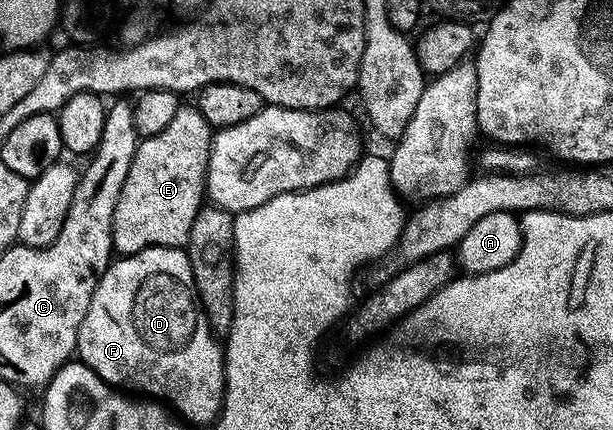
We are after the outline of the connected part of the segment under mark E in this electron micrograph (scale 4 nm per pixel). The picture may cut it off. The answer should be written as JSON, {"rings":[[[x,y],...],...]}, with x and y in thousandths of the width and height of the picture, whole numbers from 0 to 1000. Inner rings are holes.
{"rings":[[[302,244],[290,247],[289,260],[279,272],[279,284],[272,288],[272,300],[266,300],[266,309],[258,314],[245,314],[232,321],[223,337],[223,353],[217,360],[217,381],[207,402],[207,421],[201,421],[201,440],[194,440],[194,467],[188,477],[188,505],[184,507],[184,581],[192,595],[202,598],[219,593],[241,574],[292,574],[300,577],[308,560],[312,542],[312,523],[318,514],[318,505],[328,491],[331,479],[331,456],[336,451],[334,405],[338,402],[338,384],[341,381],[341,342],[347,335],[349,307],[341,293],[341,284],[328,270],[320,247]]]}

